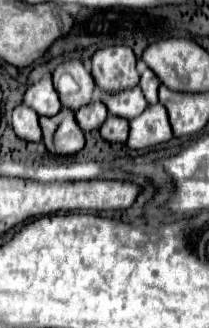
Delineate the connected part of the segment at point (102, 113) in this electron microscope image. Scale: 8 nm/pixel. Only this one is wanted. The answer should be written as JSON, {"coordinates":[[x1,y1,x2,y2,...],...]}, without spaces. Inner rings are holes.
{"coordinates":[[94,100,94,102,86,104,86,106,82,106,80,110,76,110,76,122,80,124,80,128,84,132,100,128,102,122,106,120,106,116,108,116,108,110,100,100]]}

